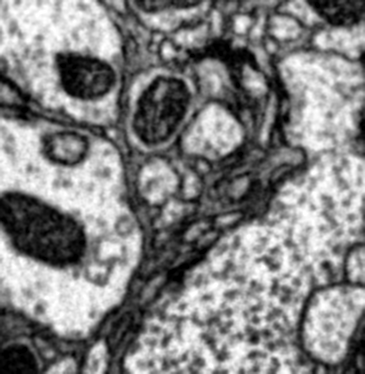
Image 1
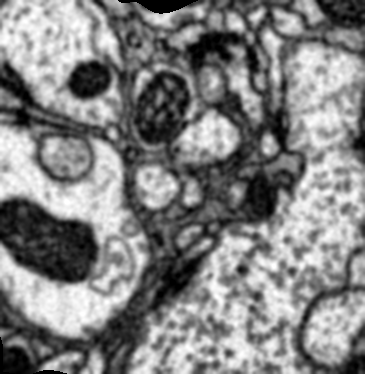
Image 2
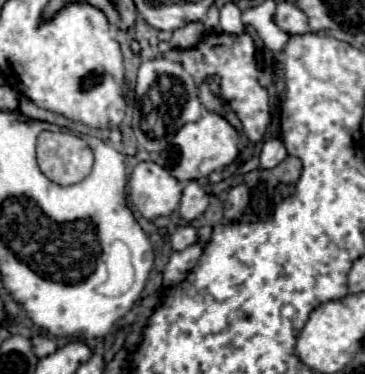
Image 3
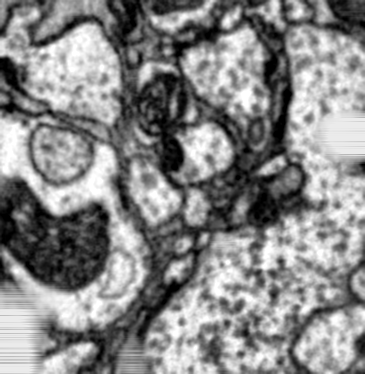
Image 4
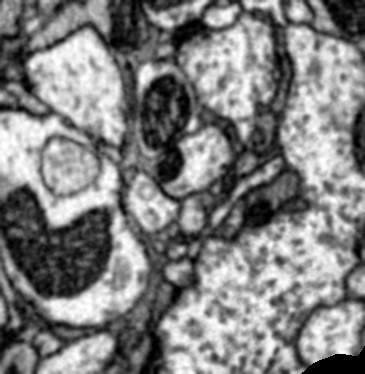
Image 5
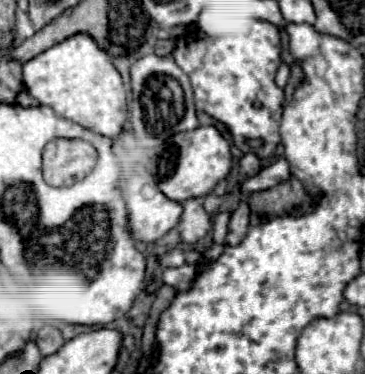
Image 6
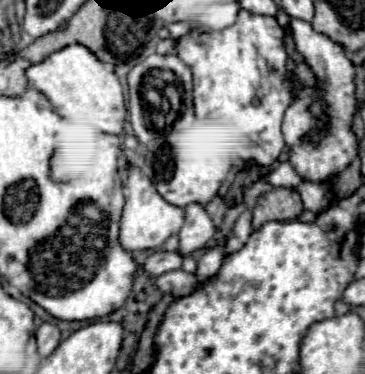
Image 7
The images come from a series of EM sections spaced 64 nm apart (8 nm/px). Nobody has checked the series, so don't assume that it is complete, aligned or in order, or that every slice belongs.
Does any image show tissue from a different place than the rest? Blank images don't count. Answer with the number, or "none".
none

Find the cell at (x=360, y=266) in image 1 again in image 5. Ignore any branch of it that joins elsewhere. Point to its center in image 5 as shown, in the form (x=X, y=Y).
(x=364, y=283)

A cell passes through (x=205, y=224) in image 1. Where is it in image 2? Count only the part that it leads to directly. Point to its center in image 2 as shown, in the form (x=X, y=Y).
(x=184, y=239)

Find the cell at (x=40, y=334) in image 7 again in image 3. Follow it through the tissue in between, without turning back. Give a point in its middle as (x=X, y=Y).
(x=43, y=347)

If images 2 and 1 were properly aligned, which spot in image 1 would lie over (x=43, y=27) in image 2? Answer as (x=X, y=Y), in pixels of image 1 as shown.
(x=42, y=25)

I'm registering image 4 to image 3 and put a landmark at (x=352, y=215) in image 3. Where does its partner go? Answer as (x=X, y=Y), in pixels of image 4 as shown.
(x=353, y=217)

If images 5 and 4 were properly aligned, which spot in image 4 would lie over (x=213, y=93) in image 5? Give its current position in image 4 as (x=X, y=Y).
(x=211, y=95)

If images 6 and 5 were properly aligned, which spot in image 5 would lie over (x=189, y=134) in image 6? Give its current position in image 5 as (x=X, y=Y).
(x=190, y=140)

